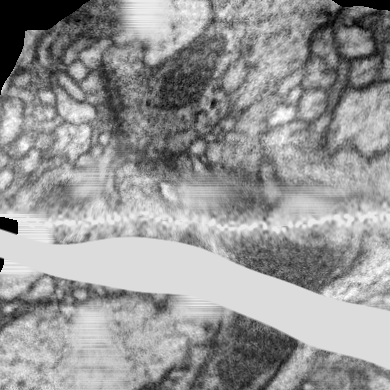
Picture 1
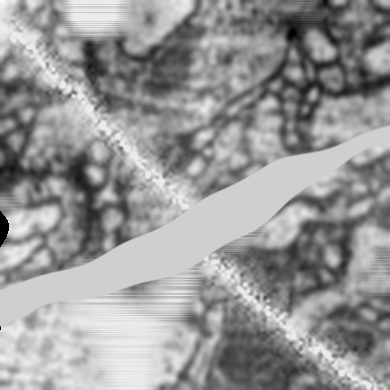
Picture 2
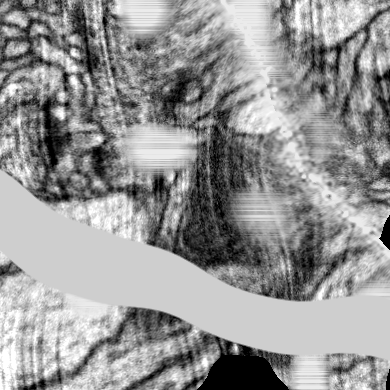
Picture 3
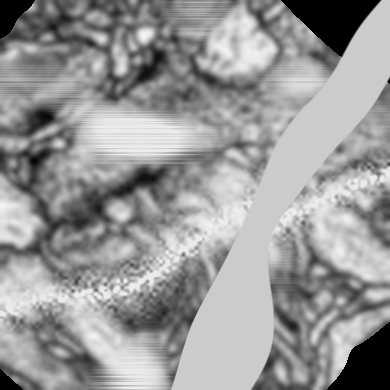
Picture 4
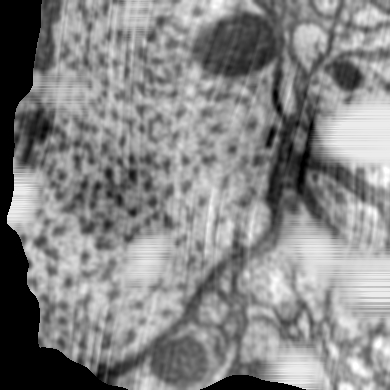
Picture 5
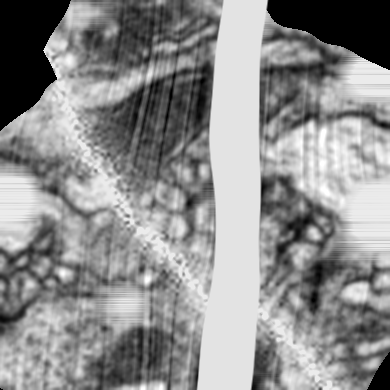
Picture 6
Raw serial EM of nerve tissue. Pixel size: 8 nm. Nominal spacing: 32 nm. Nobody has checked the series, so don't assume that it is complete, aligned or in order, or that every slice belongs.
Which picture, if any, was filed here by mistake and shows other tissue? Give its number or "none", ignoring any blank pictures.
5

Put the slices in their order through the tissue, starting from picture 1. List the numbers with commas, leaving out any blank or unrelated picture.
1, 6, 2, 3, 4

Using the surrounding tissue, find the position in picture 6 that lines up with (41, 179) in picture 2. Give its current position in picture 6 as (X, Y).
(341, 316)

